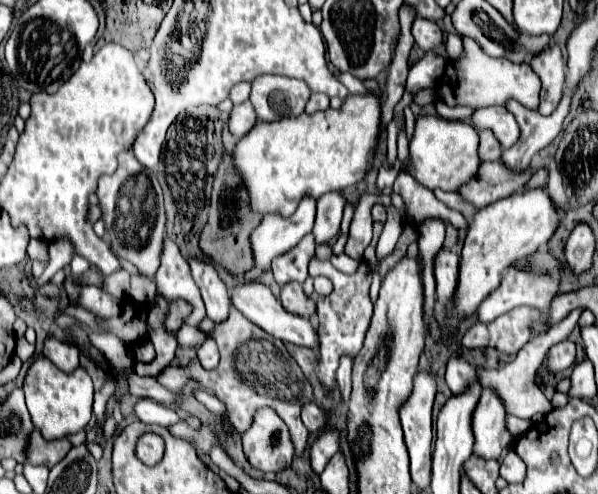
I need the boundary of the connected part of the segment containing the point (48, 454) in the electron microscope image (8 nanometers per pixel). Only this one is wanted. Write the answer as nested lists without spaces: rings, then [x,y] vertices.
[[[33,430],[29,436],[29,446],[25,454],[25,464],[43,464],[47,468],[53,468],[71,448],[71,442],[67,438],[59,440],[45,440],[39,430]]]

